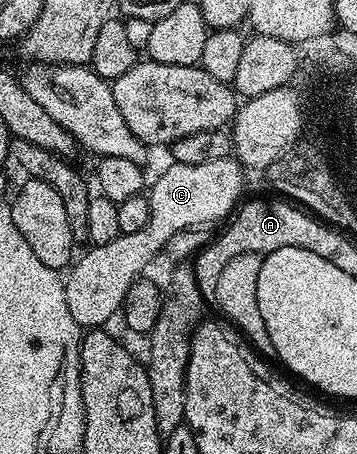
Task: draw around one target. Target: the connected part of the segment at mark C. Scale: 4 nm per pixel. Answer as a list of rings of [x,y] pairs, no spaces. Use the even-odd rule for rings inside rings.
[[[235,157],[210,160],[206,164],[172,162],[169,167],[157,176],[152,191],[151,186],[147,191],[150,220],[146,220],[146,228],[129,234],[120,233],[110,240],[110,244],[89,245],[88,251],[71,263],[64,278],[66,308],[70,308],[70,316],[74,316],[82,328],[103,327],[108,324],[104,322],[119,315],[126,292],[130,292],[130,284],[147,271],[144,269],[155,260],[156,253],[159,255],[163,251],[170,236],[183,230],[207,227],[207,222],[216,222],[219,218],[227,219],[237,209],[246,171]]]

